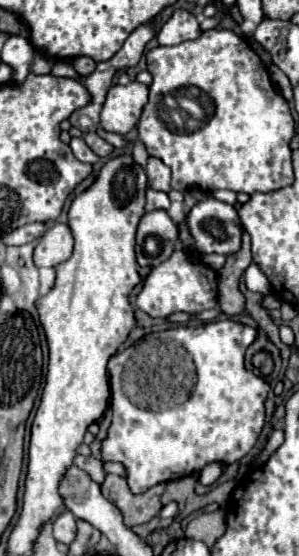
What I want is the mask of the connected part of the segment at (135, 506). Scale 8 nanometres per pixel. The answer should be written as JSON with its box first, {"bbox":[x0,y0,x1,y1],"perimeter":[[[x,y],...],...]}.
{"bbox":[102,475,164,527],"perimeter":[[[106,475],[102,483],[102,495],[122,511],[126,527],[148,523],[162,507],[160,503],[162,491],[164,491],[164,485],[160,483],[156,487],[150,487],[142,495],[134,495],[128,489],[124,477],[118,477],[118,475]]]}

